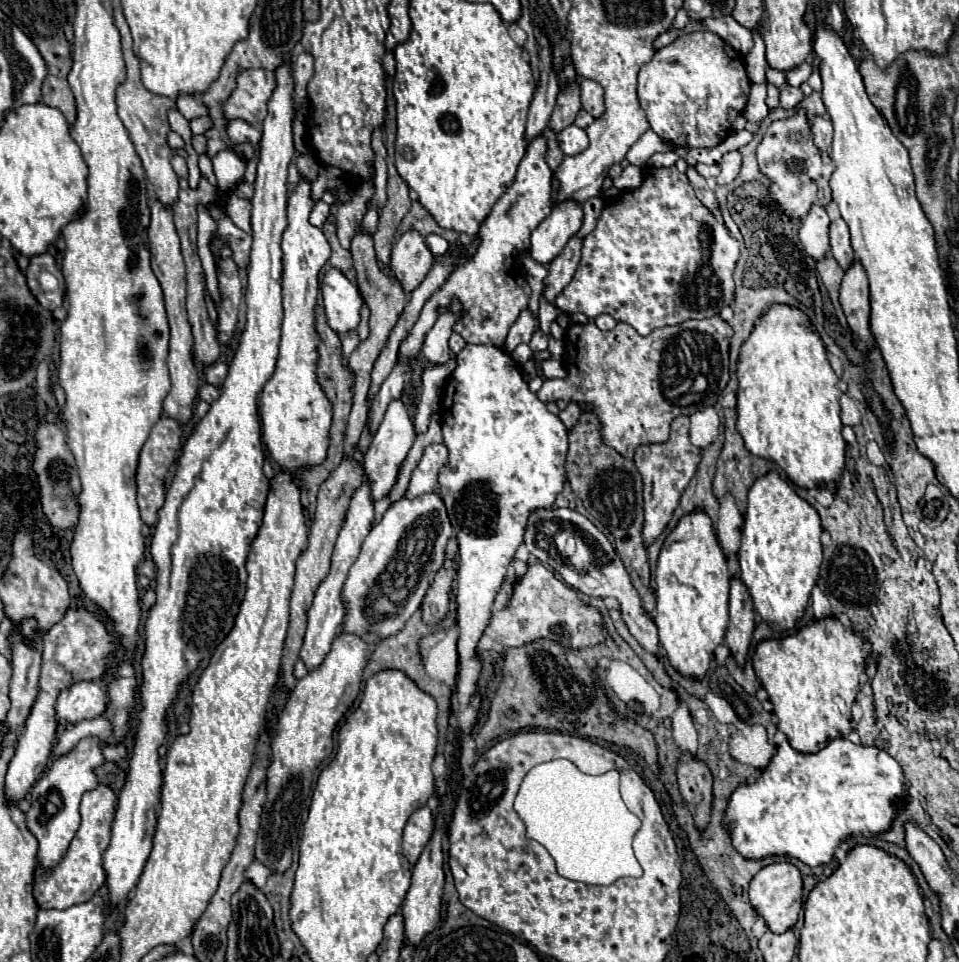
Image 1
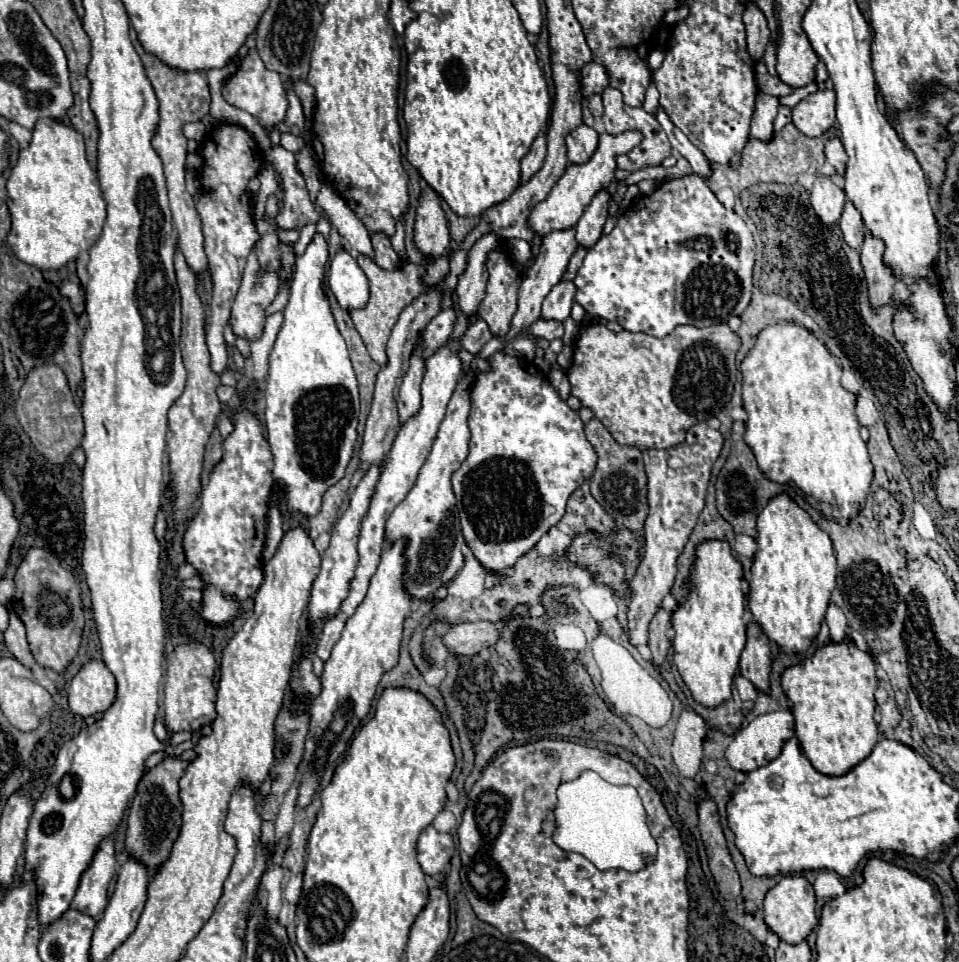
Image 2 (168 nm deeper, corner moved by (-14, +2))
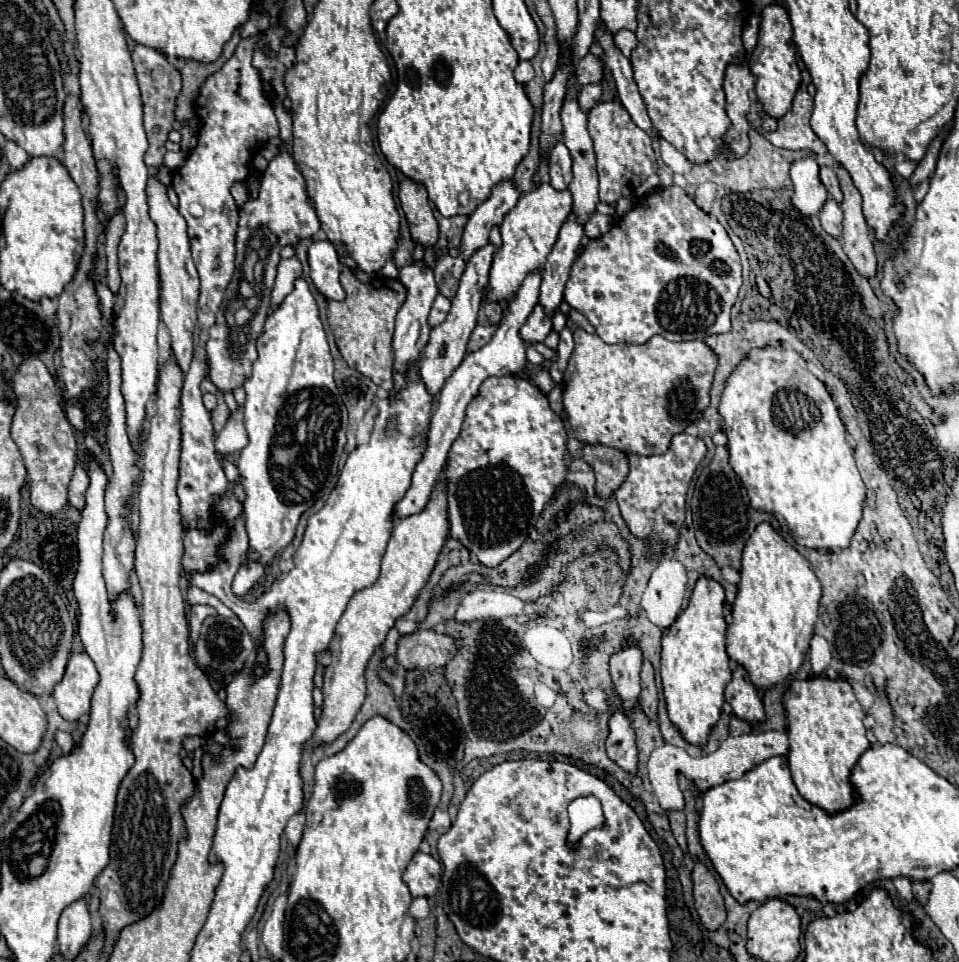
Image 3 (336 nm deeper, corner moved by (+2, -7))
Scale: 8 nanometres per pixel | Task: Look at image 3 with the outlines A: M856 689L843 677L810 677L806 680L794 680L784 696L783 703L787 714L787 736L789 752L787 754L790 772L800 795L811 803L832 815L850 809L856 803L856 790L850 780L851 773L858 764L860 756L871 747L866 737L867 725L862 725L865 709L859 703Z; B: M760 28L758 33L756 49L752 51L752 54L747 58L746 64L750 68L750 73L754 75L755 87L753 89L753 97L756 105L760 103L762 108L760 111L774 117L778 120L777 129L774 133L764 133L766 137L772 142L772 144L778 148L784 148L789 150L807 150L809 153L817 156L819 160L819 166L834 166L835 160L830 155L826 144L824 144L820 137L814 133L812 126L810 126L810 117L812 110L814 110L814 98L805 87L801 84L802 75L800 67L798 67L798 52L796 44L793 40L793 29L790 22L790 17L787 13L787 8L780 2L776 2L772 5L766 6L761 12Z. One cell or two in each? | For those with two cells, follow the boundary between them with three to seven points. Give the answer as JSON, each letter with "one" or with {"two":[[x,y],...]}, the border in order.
{"A":"one","B":{"two":[[802,86],[795,92],[790,107],[778,120]]}}

